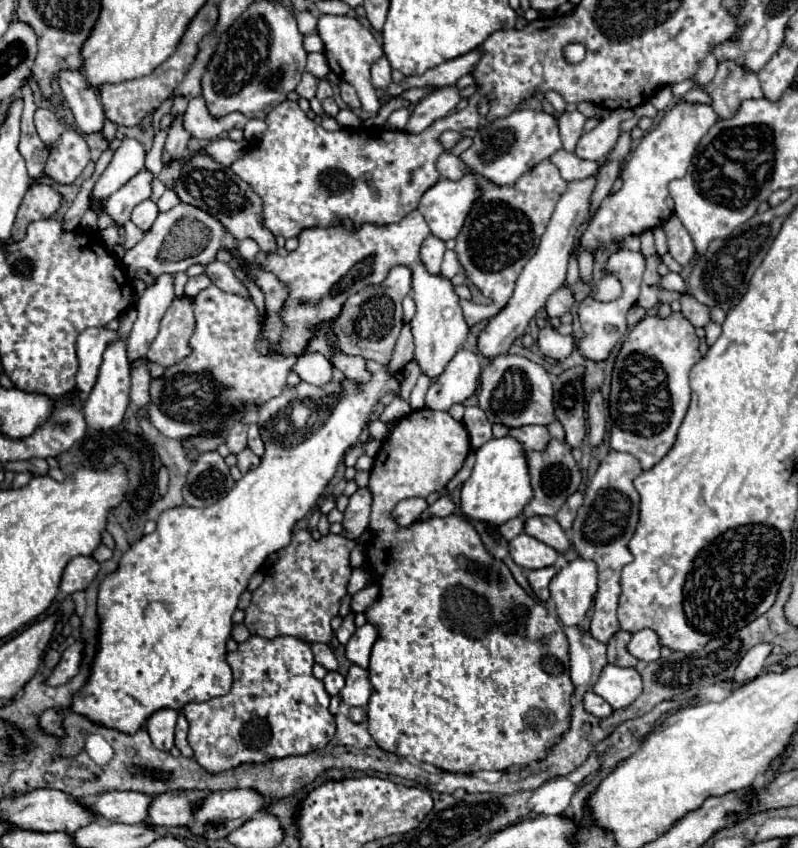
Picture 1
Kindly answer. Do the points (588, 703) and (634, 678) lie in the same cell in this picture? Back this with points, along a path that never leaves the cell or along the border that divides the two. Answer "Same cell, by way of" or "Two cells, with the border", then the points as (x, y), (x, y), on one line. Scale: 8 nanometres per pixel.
Two cells, with the border (592, 690), (592, 692), (599, 695), (599, 697), (603, 697), (603, 699), (614, 710)

